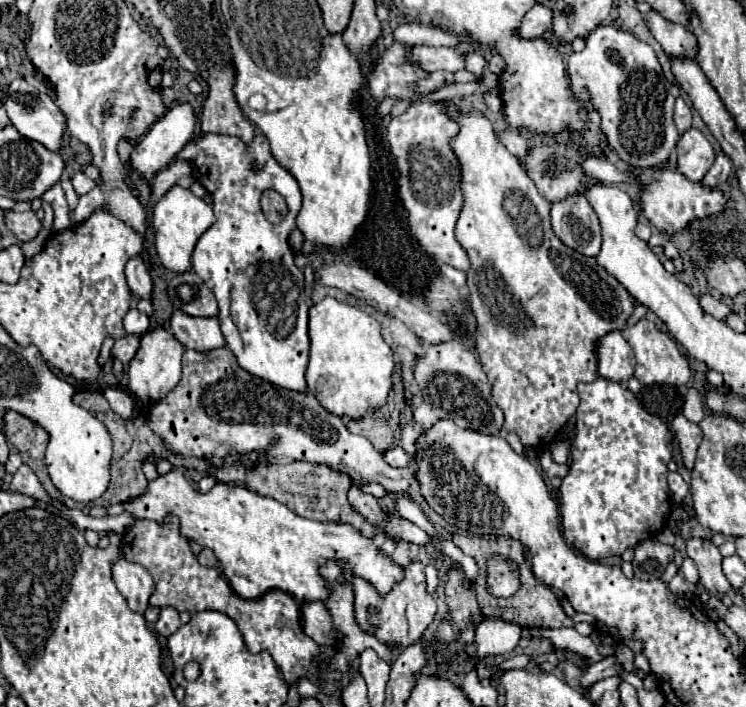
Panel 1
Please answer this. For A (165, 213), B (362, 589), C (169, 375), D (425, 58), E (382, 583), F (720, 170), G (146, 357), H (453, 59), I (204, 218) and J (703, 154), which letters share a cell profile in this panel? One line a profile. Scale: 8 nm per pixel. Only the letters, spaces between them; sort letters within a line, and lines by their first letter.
A I
B
C G
D H
E
F
J

